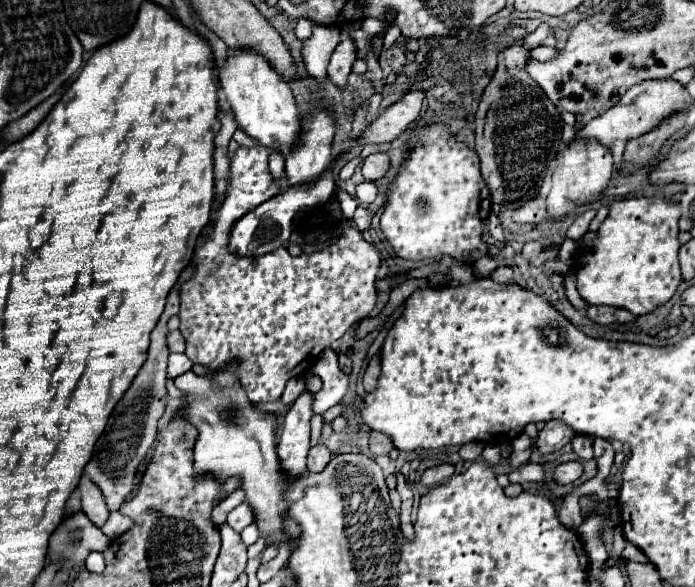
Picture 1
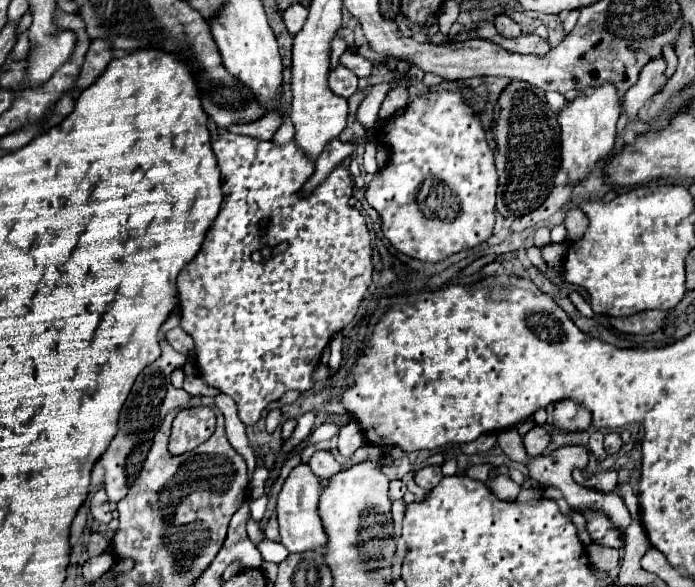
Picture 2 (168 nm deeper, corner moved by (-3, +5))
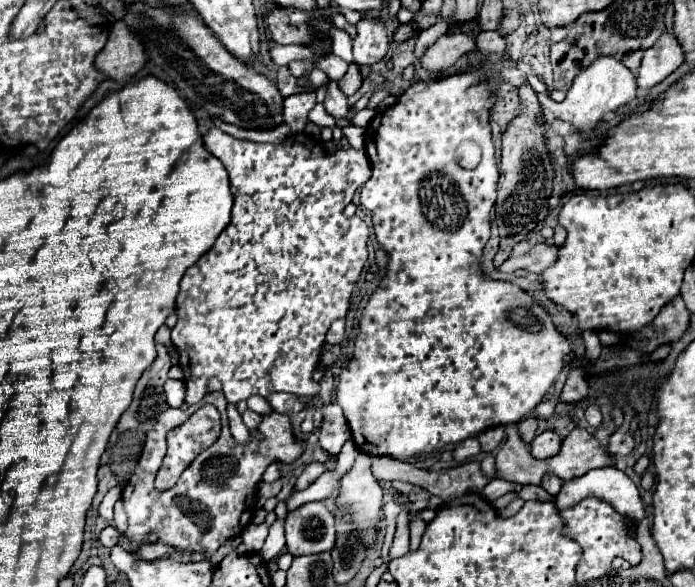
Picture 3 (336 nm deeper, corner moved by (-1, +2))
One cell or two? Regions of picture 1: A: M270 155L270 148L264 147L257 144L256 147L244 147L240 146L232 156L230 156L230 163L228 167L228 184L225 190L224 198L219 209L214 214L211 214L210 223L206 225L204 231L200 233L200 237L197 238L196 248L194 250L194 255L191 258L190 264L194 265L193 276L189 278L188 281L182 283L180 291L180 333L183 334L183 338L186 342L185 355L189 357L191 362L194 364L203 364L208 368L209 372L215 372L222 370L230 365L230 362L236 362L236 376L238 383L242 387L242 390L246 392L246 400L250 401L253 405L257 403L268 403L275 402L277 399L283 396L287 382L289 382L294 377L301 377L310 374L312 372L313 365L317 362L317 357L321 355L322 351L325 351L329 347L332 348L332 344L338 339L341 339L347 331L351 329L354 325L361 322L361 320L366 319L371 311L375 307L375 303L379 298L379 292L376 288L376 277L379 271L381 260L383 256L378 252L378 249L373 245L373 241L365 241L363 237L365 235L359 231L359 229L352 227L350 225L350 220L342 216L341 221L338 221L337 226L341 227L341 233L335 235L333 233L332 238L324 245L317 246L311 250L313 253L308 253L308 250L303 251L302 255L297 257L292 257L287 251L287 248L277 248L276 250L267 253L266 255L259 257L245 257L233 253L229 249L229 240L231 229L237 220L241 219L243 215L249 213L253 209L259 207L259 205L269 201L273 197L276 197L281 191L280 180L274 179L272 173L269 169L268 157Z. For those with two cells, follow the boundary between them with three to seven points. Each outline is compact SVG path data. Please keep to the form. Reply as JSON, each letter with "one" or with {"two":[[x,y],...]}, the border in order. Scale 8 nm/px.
{"A":"one"}

